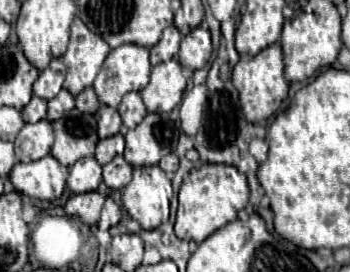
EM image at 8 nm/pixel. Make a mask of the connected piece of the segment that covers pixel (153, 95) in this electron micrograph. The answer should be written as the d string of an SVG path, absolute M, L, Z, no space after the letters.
M177 60L163 62L159 66L153 66L151 80L141 90L141 98L149 112L171 112L181 102L185 84L187 80L183 76L181 64Z

